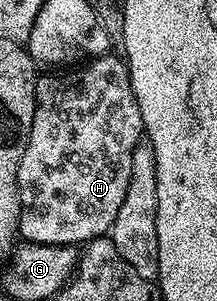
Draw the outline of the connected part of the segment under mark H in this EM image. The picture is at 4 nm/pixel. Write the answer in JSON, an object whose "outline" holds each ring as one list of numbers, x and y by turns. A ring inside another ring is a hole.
{"outline":[[104,55,92,57,78,67,66,71,51,71,48,77,35,78,35,110,33,111,33,127,29,131,29,139,25,143,25,155,21,155,21,163,17,167,17,183,19,184,19,237,24,242,36,241,38,245,74,245,92,241,95,237,110,234,111,224,117,219,117,211,121,211,121,203,125,200,125,190,129,188,129,175,133,171,133,151,137,143,144,140,145,130,141,119,141,107,137,107,137,99,133,95,133,83,129,79,127,62,122,56]]}

